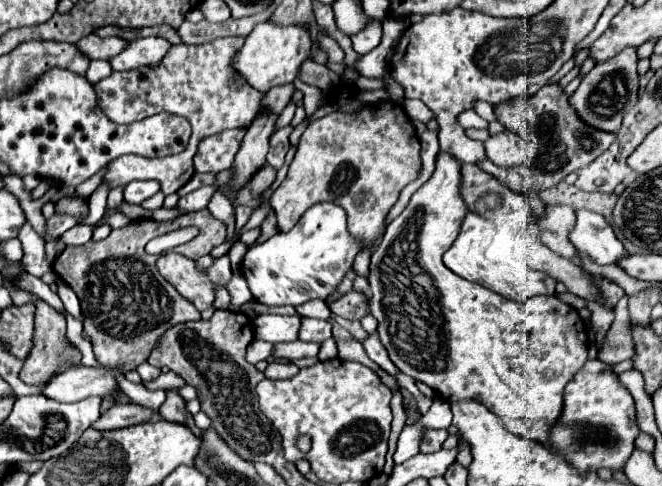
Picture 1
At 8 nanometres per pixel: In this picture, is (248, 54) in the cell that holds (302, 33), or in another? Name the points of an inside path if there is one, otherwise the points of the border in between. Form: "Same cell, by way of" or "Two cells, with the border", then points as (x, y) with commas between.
Same cell, by way of (295, 33), (284, 51)

